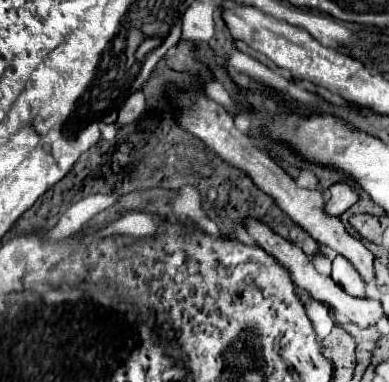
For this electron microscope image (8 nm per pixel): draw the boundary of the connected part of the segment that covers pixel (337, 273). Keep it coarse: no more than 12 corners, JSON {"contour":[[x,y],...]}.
{"contour":[[342,255],[332,259],[332,279],[350,295],[366,297],[366,283]]}

